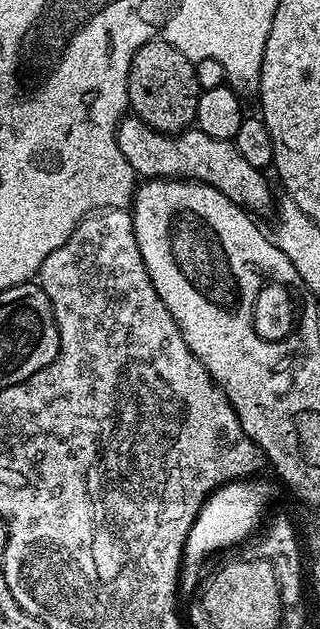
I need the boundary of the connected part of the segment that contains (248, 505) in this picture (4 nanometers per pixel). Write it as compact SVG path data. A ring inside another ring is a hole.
M238 479L235 482L227 482L218 487L206 498L189 529L185 548L182 550L182 568L179 571L179 593L181 595L192 593L198 582L197 572L202 560L214 552L226 548L233 549L248 540L261 525L261 518L269 504L272 495L275 494L277 485L262 480Z

